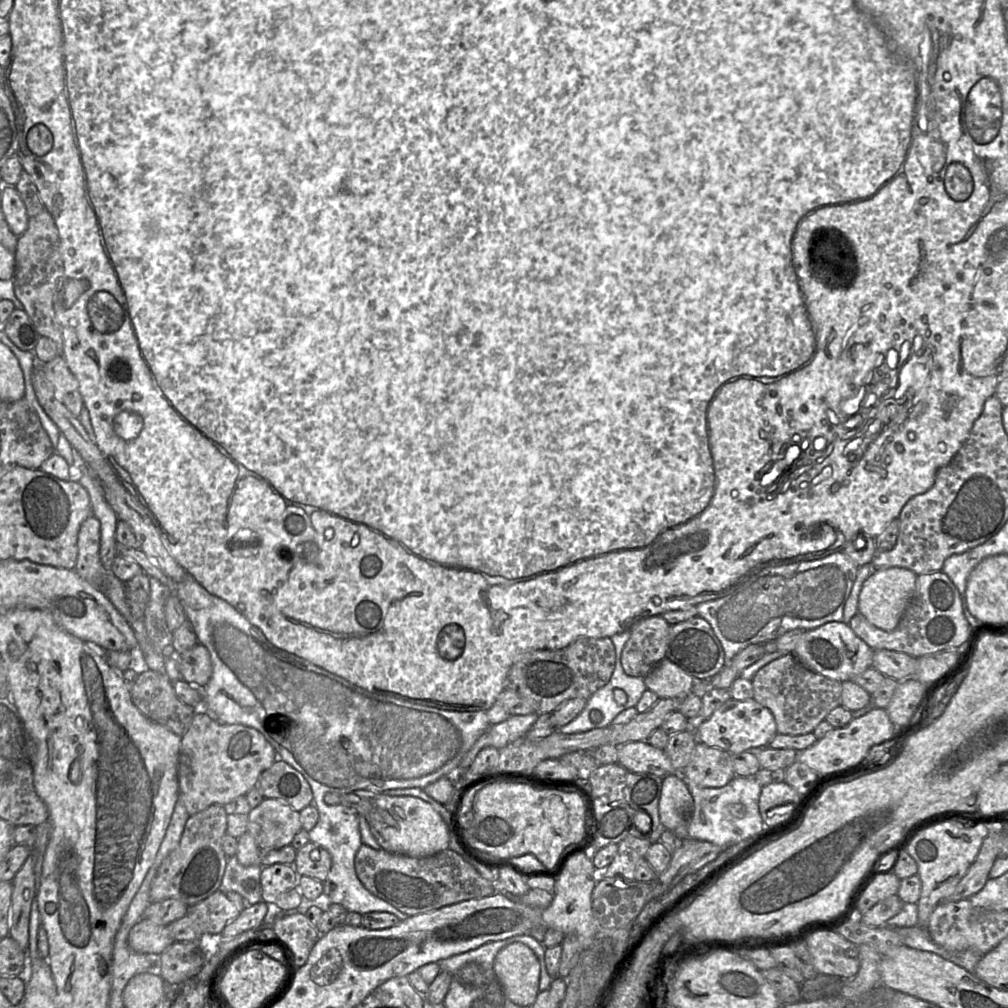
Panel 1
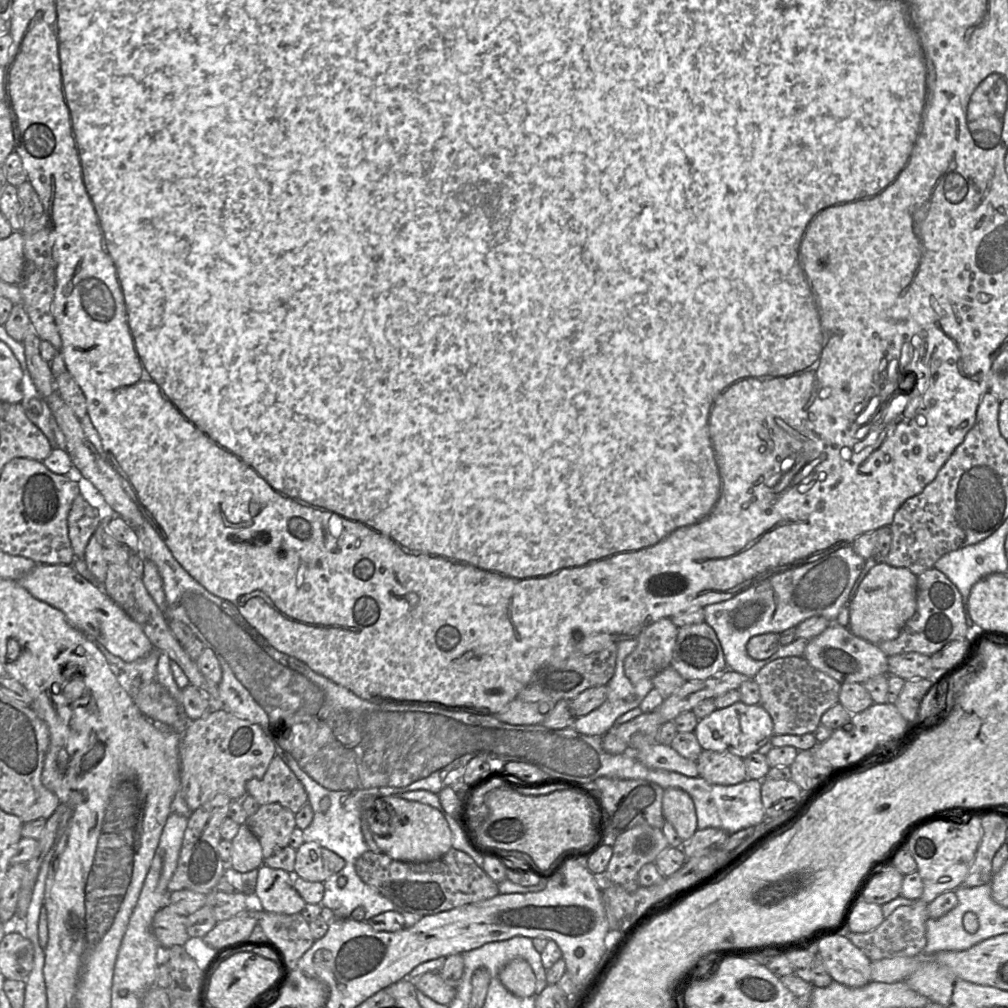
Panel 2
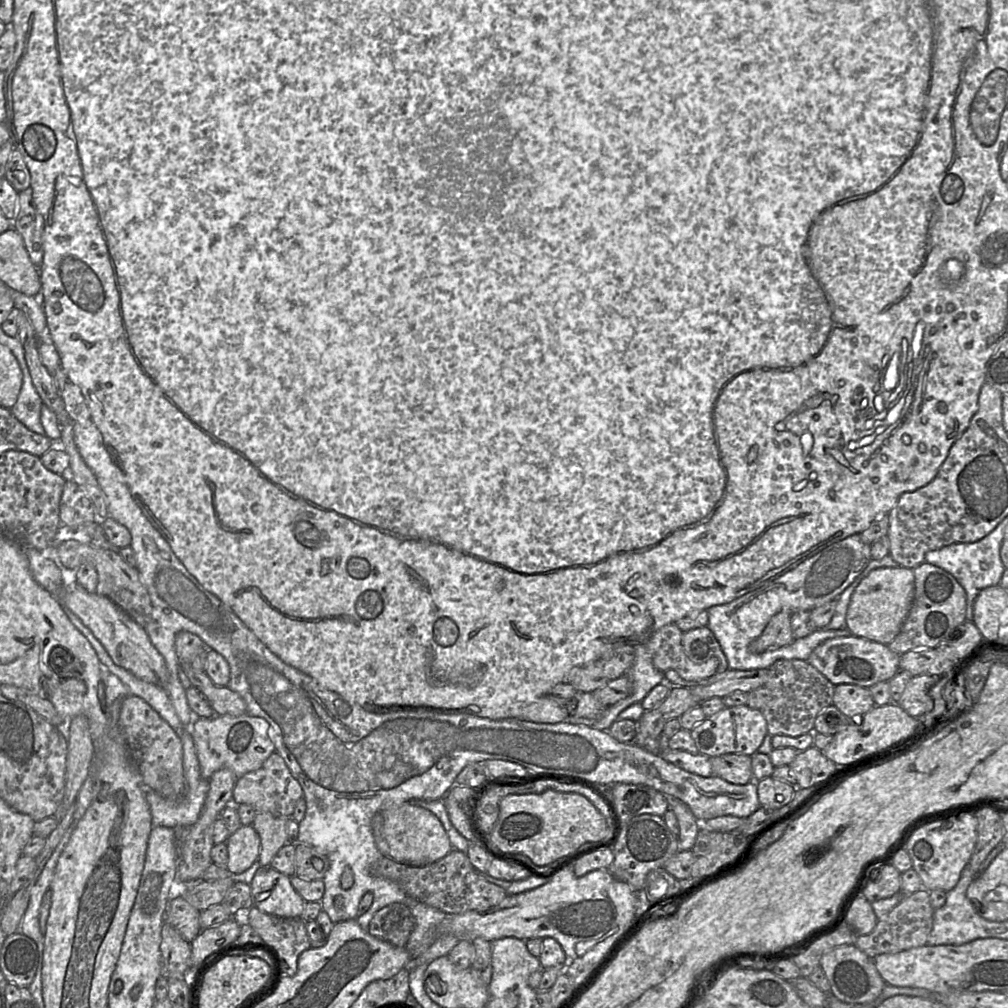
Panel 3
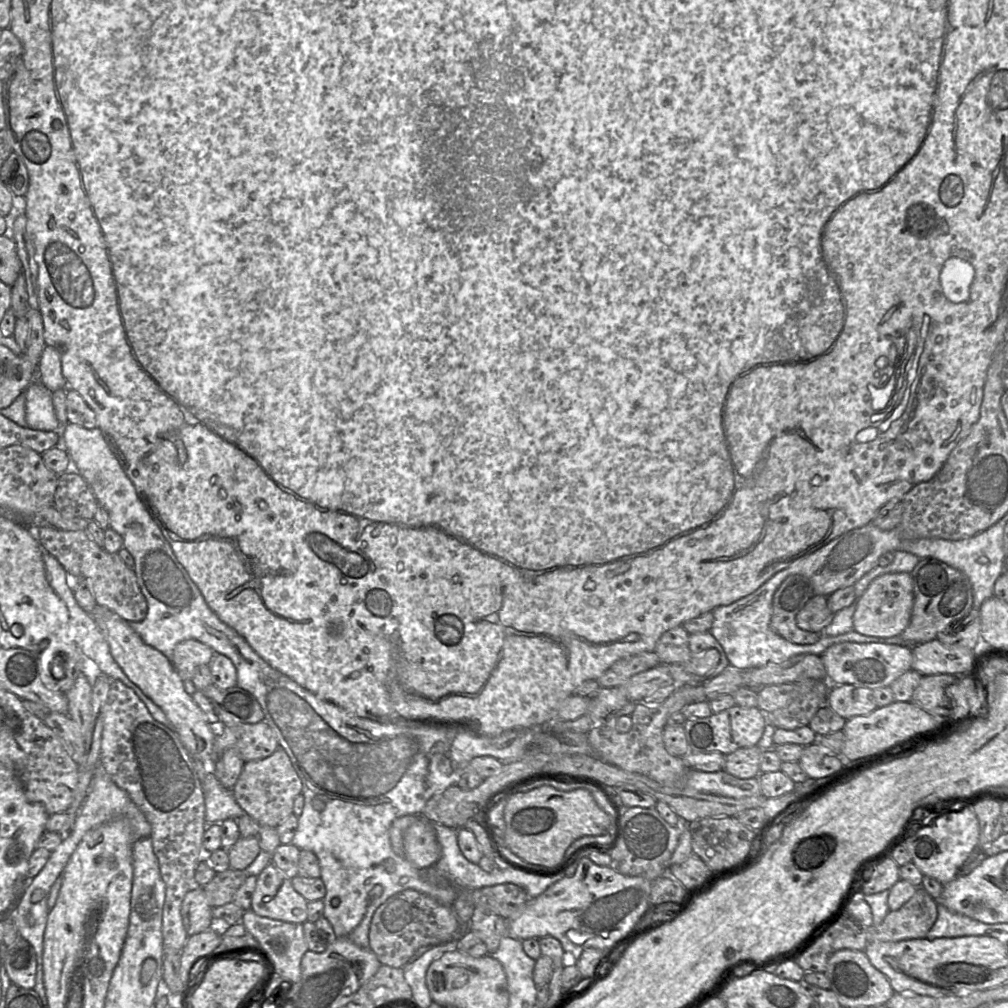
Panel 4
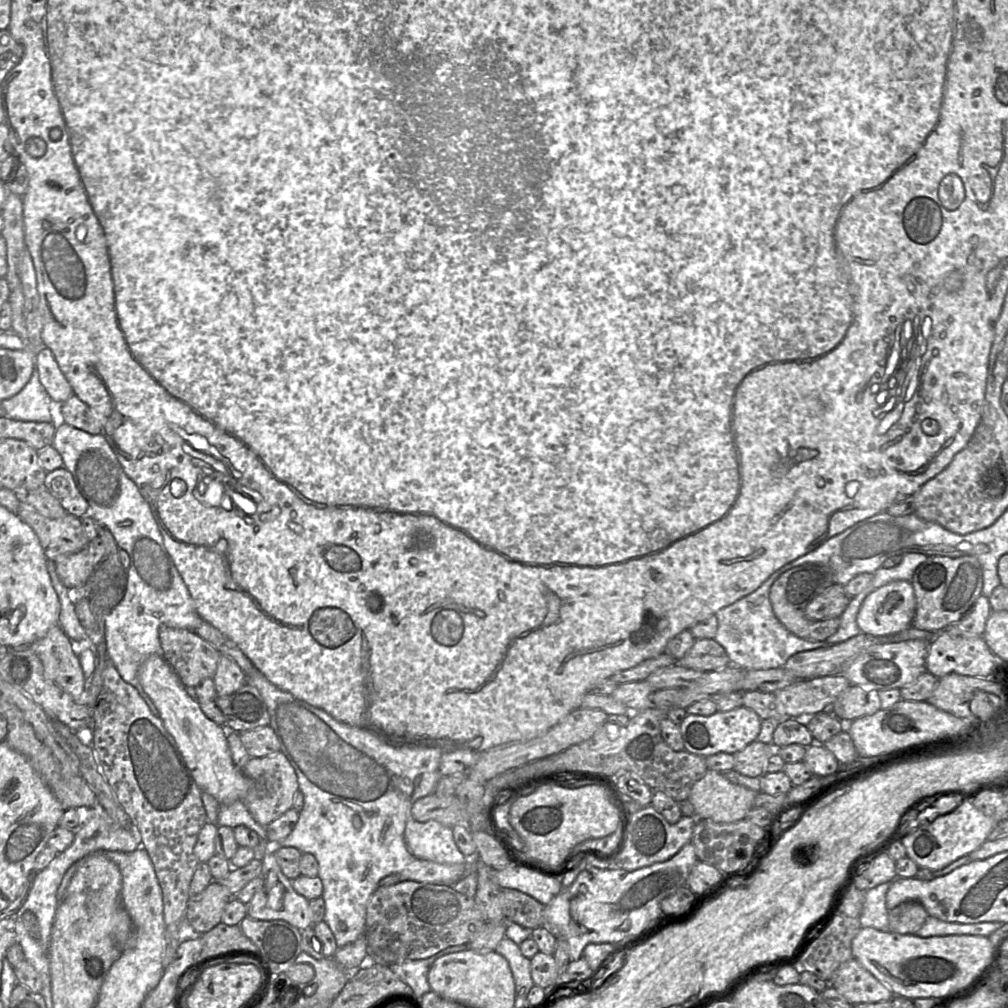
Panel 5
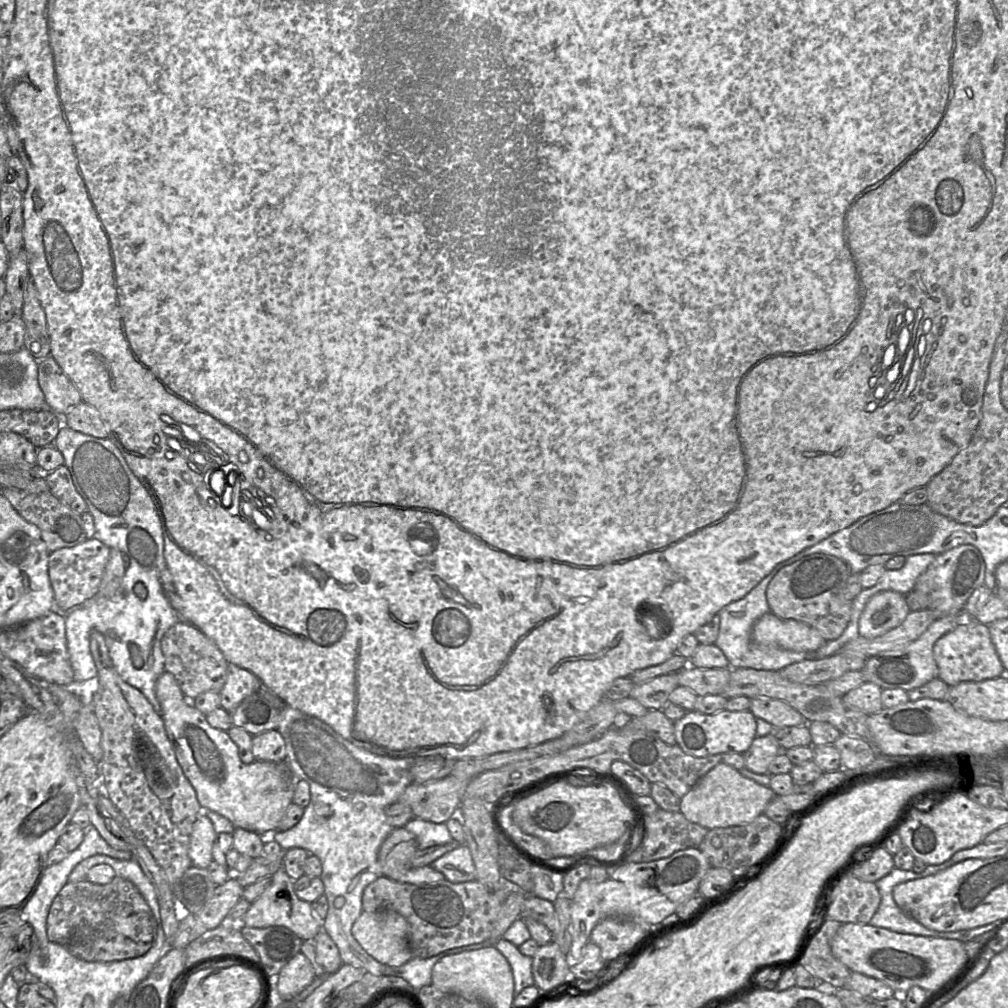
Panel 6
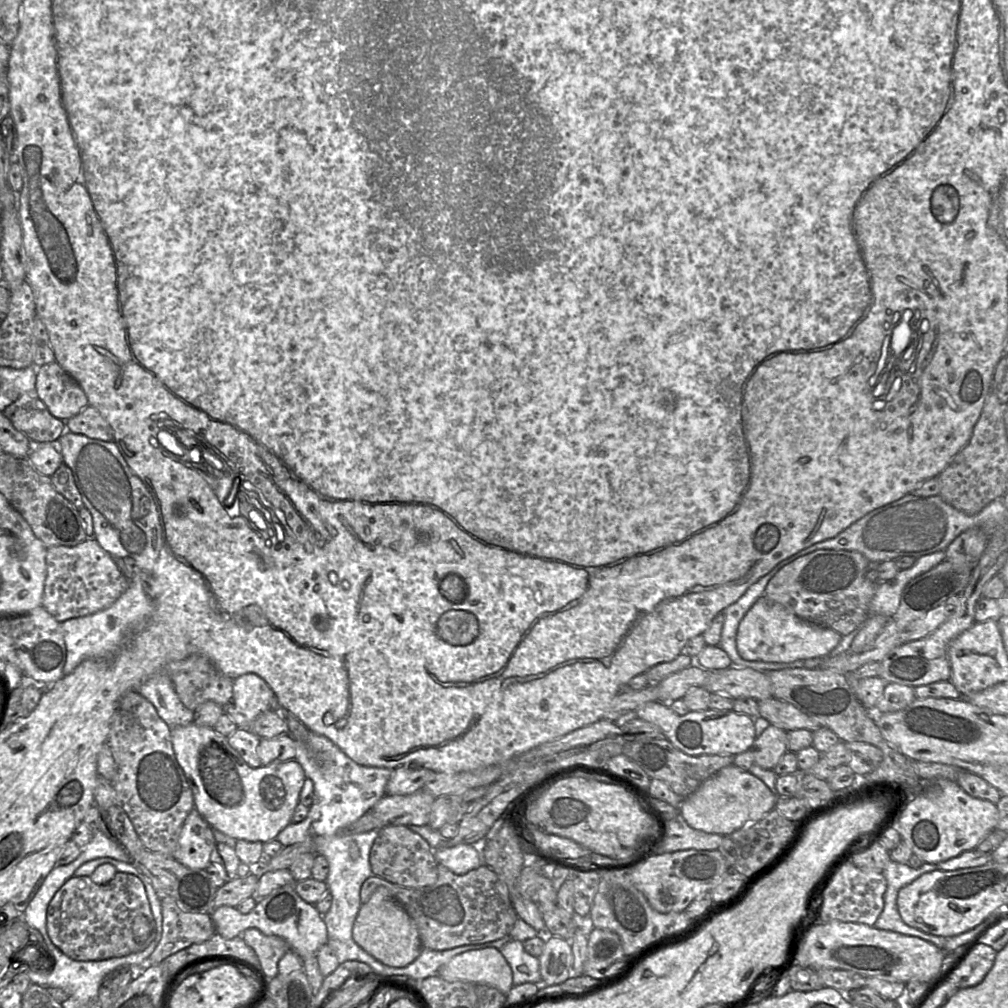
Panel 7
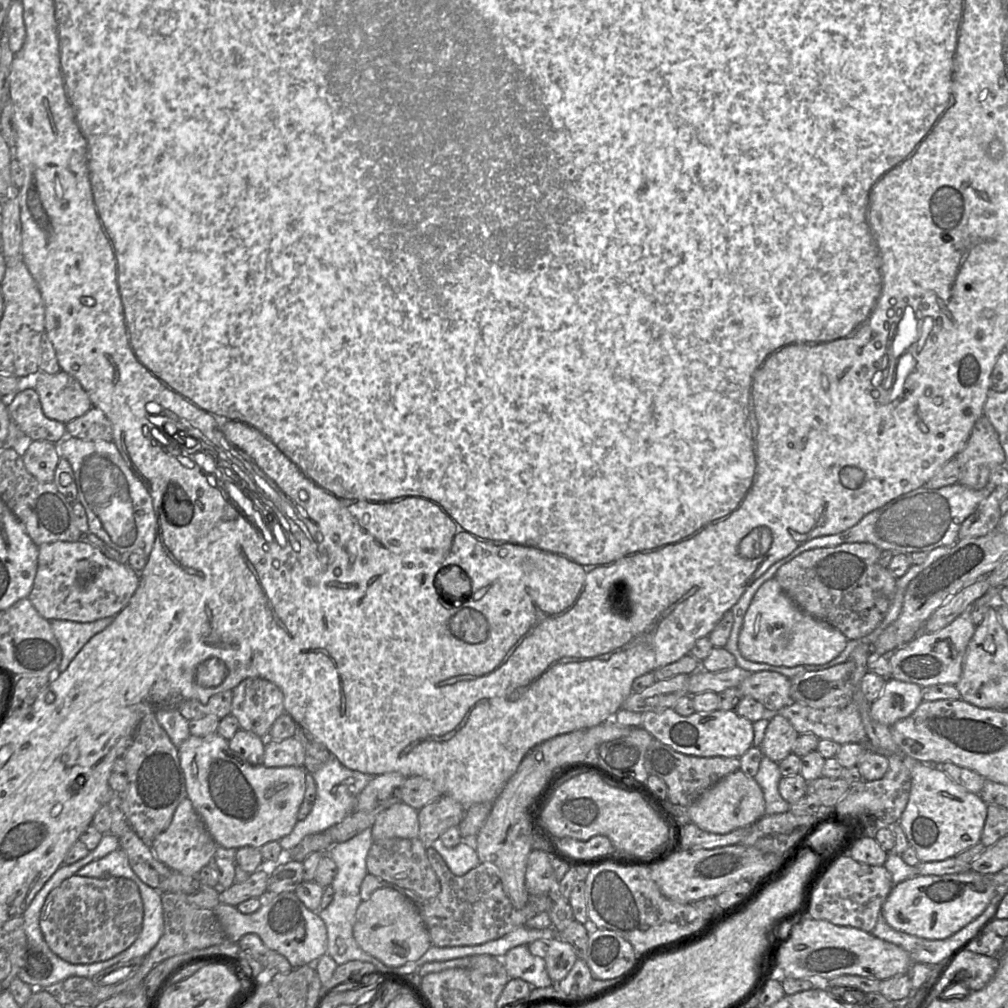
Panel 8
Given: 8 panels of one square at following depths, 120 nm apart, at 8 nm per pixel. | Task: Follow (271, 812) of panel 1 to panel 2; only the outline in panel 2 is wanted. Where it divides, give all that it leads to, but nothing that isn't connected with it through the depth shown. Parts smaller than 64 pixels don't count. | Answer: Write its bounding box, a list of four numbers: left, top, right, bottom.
[245,803,295,859]

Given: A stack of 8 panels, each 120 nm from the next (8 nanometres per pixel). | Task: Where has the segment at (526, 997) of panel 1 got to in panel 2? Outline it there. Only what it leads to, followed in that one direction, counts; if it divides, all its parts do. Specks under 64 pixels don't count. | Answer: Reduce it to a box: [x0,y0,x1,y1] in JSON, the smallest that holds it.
[499,958,536,997]

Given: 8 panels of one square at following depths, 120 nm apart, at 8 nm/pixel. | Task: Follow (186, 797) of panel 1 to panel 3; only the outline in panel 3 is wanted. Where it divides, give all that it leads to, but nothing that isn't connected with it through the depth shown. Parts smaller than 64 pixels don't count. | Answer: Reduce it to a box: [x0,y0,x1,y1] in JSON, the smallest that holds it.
[191,713,275,780]

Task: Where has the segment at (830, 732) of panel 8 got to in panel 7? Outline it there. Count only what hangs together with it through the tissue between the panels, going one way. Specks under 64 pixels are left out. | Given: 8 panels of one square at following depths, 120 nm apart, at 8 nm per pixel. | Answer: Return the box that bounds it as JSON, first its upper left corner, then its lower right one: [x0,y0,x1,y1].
[758,697,822,732]

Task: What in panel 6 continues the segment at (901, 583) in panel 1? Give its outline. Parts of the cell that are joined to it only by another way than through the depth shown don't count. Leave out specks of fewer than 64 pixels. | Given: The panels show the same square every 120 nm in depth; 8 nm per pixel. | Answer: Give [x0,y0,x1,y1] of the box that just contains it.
[859,591,910,636]

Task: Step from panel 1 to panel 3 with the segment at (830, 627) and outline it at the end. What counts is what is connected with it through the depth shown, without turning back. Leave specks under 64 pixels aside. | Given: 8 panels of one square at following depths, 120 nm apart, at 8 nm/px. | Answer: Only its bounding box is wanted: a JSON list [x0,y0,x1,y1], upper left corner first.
[807,636,900,688]

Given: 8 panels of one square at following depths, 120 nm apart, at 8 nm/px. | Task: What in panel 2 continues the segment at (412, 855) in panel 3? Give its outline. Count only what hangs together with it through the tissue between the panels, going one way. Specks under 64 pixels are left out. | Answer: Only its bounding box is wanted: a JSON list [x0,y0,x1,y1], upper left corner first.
[361,796,452,862]

